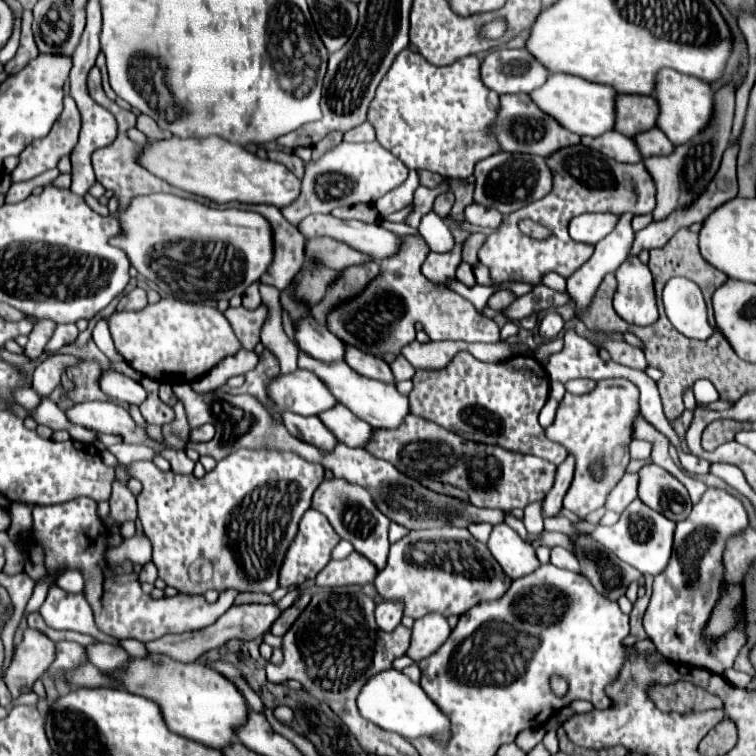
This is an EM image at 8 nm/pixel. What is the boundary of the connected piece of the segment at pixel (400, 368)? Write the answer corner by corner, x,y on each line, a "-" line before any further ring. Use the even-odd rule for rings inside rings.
397,356
395,362
391,362
389,366
391,366
391,372
395,376
395,384
399,384
403,380
411,380
411,376
415,374
415,368
403,356

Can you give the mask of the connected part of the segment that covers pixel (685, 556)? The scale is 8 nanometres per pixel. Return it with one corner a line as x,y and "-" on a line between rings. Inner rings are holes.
709,488
703,494
701,502
693,506
689,518
677,524
673,554
667,568
653,580
651,602
643,616
643,628
647,636
667,660
699,668
703,666
719,674
723,674
725,668
733,666
735,656
745,644
745,626
737,626
735,630
729,630
715,640
703,640
701,632
711,616
713,604
719,598
719,590
711,590
711,580
719,580
723,576
721,556
725,542
745,526
749,526
749,522
741,500
721,488
-
711,650
715,652
711,654

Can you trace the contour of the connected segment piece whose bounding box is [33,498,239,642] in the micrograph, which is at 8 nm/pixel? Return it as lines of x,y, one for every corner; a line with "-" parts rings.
75,498
57,506
33,506
33,542
45,550
45,566
49,572
61,566
77,568
83,572
85,598
93,608
95,622
99,630
117,640
135,638
141,642
151,642
171,632
201,630
213,624
221,614
225,614
239,594
237,590
225,590
213,604
207,604
203,596
189,594
153,600
141,590
137,580
127,584
115,584
115,576
129,574
133,570
133,564
129,560
125,560
121,568
113,568
107,564
107,530
97,516
97,502
91,498

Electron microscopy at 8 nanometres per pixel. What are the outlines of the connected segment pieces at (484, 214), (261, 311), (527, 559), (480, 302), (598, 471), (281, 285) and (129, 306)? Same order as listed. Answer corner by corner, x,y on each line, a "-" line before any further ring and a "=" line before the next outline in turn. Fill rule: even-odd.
471,204
465,208
465,218
471,224
483,226
483,228
497,228
503,222
503,214
495,208
485,208
479,204
=
243,306
227,308
223,312
223,316
229,320
229,324
231,324
235,336
239,338
239,342
243,344
243,348
253,350
255,344
259,342
259,332
267,318
267,308
265,306
259,306
257,310
247,310
=
497,524
493,528
487,546
511,580
523,578
539,568
535,548
507,524
=
457,278
447,280
447,286
449,286
453,292
461,294
463,298
467,298
469,302
473,302
473,304
475,304
475,308
479,310
479,313
481,313
481,308
487,304
487,300
489,300
491,292
495,292
495,288
491,288
491,286
481,286
481,284
475,284
475,286
471,286
471,288
469,288
469,286
461,284
=
627,378
599,380
589,394
565,394
559,402
555,422
545,430
547,436
575,456
575,478
563,500
563,506
585,518
605,504
607,494
623,478
629,464
627,444
631,442
631,422
639,410
639,390
=
235,204
235,206
241,210
255,210
271,224
275,254
267,272
261,276
261,282
271,284
277,290
285,290
291,284
293,276
305,264
305,236
299,232
297,226
289,224
283,218
277,206
269,206
269,204
259,204
259,206
=
133,288
129,294
125,294
119,304
117,304
117,312
123,312
123,310
141,310
147,306
147,294
143,288

